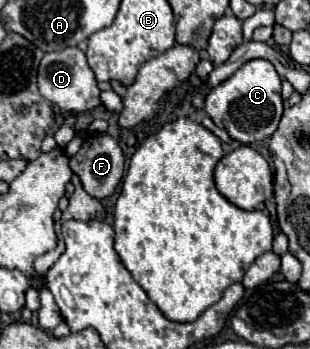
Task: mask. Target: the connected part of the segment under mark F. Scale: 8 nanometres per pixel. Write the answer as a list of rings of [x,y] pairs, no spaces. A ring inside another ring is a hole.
[[[110,134],[86,136],[80,150],[70,158],[70,168],[78,174],[82,188],[102,200],[114,194],[124,174],[124,152]]]

